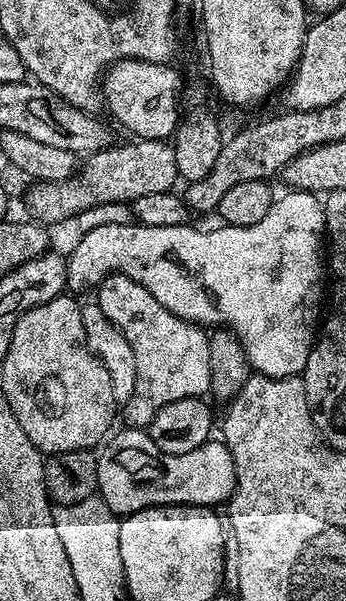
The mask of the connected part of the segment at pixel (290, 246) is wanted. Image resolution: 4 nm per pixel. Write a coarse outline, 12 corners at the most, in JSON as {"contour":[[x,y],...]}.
{"contour":[[275,197],[256,224],[106,224],[66,290],[134,278],[301,375],[324,306],[326,207]]}

